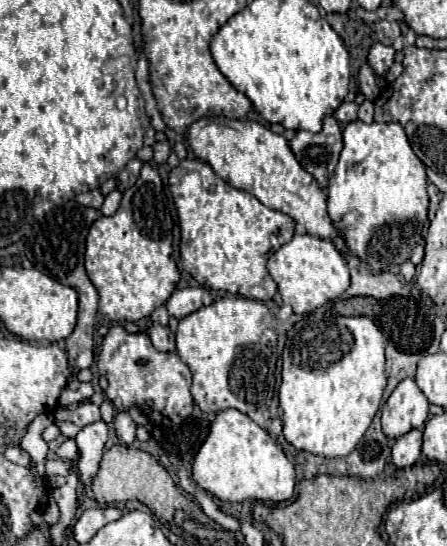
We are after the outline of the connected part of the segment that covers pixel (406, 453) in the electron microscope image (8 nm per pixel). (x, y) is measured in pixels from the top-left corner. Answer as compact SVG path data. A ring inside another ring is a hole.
M413 429L393 443L393 465L395 467L411 467L421 457L421 431Z

